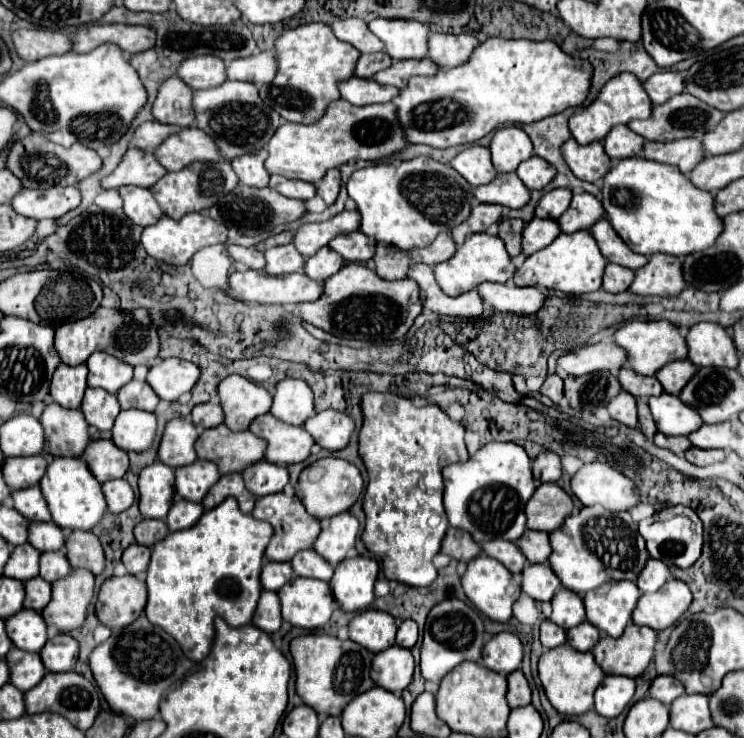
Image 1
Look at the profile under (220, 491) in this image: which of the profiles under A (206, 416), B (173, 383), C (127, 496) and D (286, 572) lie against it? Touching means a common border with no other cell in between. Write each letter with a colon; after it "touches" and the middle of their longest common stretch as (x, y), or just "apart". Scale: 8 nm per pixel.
A: apart
B: apart
C: apart
D: apart

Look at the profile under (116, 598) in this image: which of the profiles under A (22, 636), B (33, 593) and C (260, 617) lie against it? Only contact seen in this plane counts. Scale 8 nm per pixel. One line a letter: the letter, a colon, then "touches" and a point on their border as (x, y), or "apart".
A: apart
B: apart
C: apart

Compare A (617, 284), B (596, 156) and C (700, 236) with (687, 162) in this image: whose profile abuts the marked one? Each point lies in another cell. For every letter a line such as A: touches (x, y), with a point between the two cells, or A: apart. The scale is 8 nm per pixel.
A: apart
B: apart
C: touches (664, 163)

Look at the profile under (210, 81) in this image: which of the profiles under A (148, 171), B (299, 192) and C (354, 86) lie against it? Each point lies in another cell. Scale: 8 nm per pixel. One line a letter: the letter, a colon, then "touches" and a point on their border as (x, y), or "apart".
A: apart
B: apart
C: apart

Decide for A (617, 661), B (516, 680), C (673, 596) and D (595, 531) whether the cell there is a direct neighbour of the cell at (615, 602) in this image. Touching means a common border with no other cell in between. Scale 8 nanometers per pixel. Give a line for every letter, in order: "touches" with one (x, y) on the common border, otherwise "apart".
A: touches (620, 635)
B: apart
C: touches (634, 607)
D: touches (609, 582)

